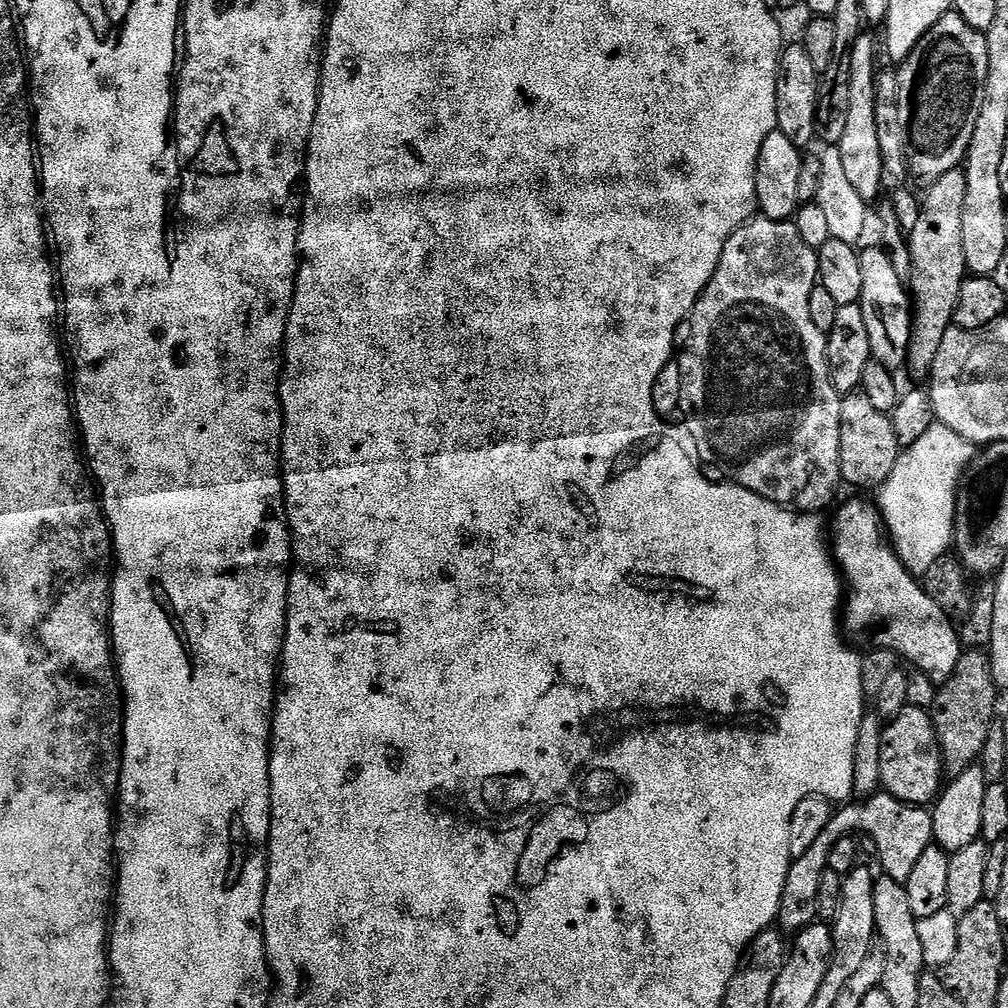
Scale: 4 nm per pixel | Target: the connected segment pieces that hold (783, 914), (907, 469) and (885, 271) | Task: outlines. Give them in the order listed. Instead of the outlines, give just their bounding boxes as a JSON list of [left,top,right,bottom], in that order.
[[778,791,933,934],[878,422,973,578],[860,247,914,370]]

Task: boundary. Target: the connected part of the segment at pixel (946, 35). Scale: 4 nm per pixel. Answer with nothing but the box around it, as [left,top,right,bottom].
[898,10,988,182]

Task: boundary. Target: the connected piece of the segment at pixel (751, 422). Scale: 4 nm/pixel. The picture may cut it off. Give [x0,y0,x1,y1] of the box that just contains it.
[680,218,842,514]

